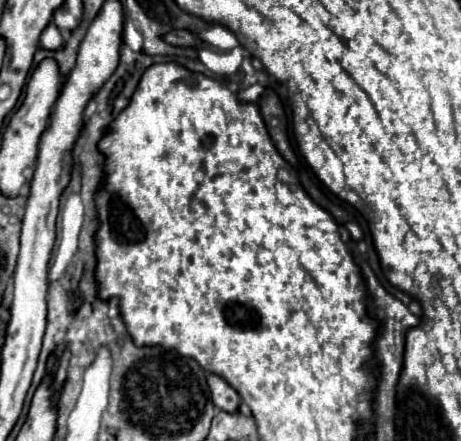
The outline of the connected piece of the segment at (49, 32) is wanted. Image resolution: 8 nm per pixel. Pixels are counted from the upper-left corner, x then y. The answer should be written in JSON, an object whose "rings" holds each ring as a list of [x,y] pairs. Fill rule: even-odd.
{"rings":[[[49,24],[41,34],[41,48],[45,48],[45,50],[61,50],[63,44],[65,44],[65,40],[63,40],[61,32],[57,30],[57,26]]]}

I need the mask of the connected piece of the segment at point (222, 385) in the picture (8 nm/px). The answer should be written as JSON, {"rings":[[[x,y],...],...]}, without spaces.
{"rings":[[[209,374],[207,376],[207,384],[211,390],[211,400],[217,408],[225,410],[225,412],[233,412],[239,408],[239,394],[217,374]]]}

